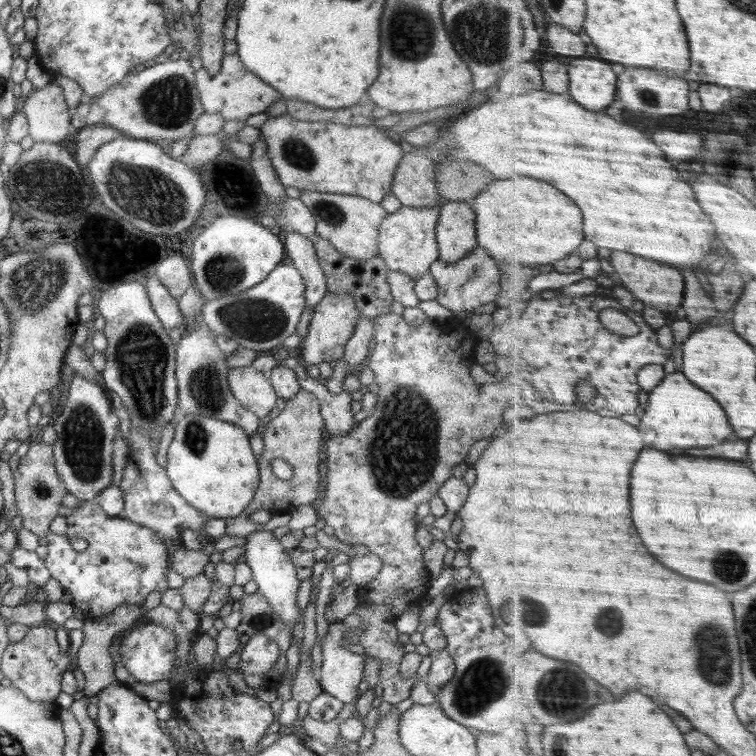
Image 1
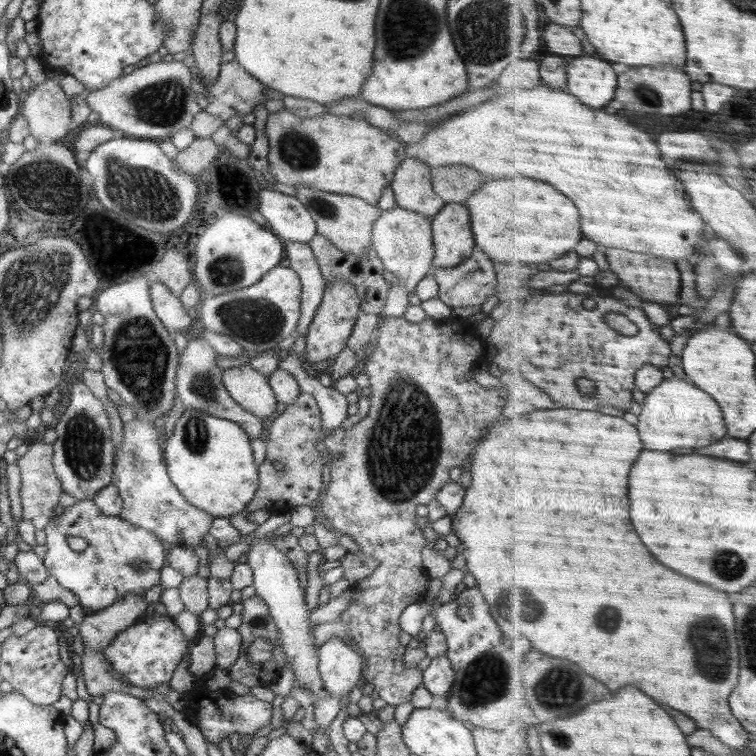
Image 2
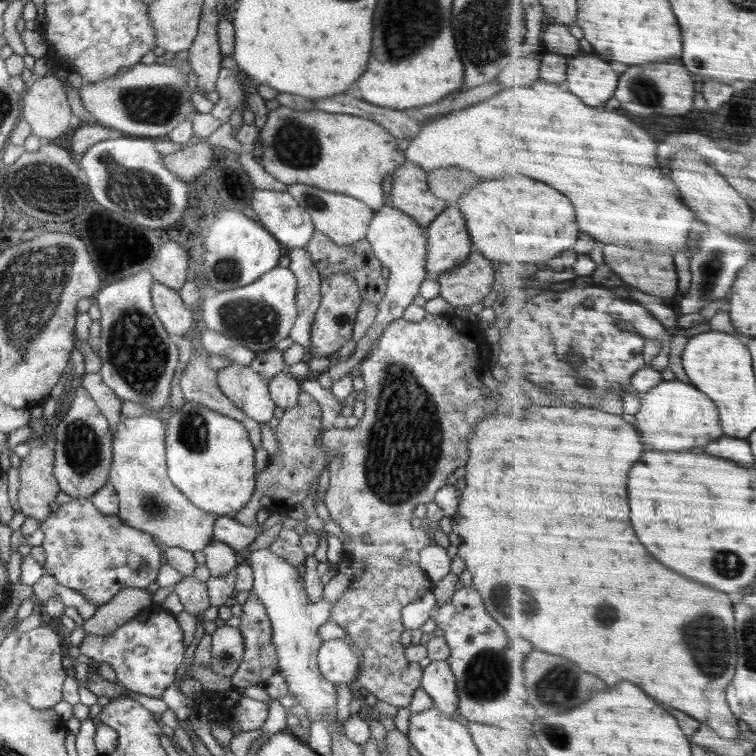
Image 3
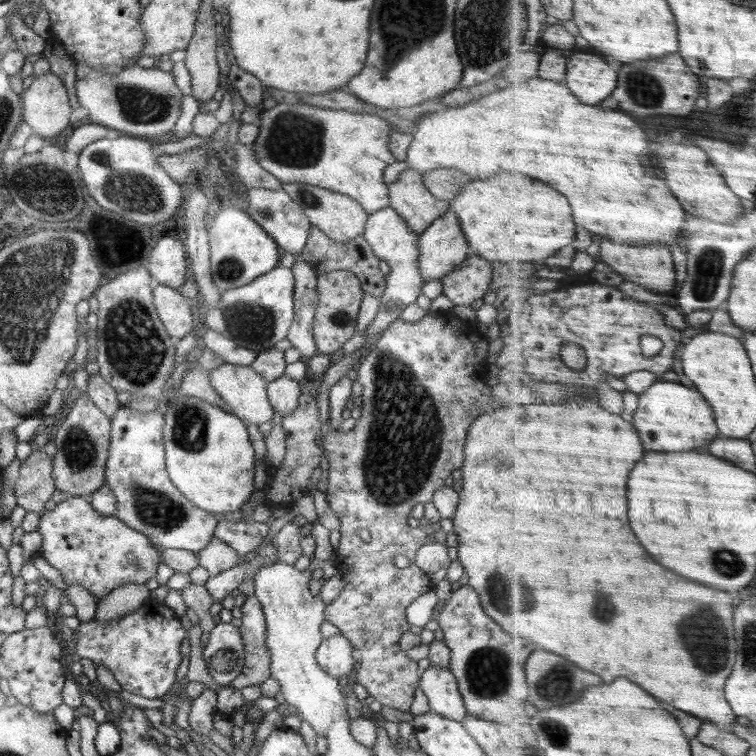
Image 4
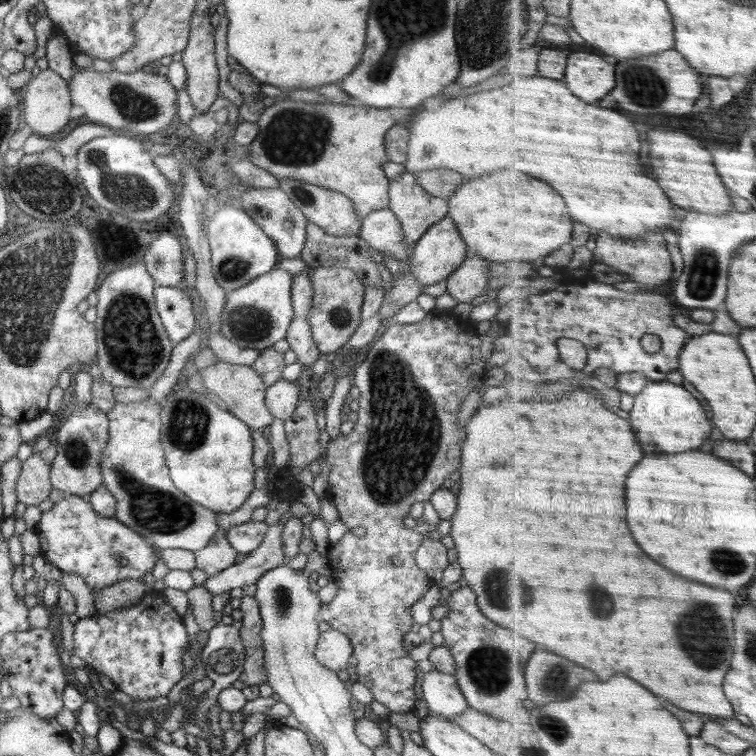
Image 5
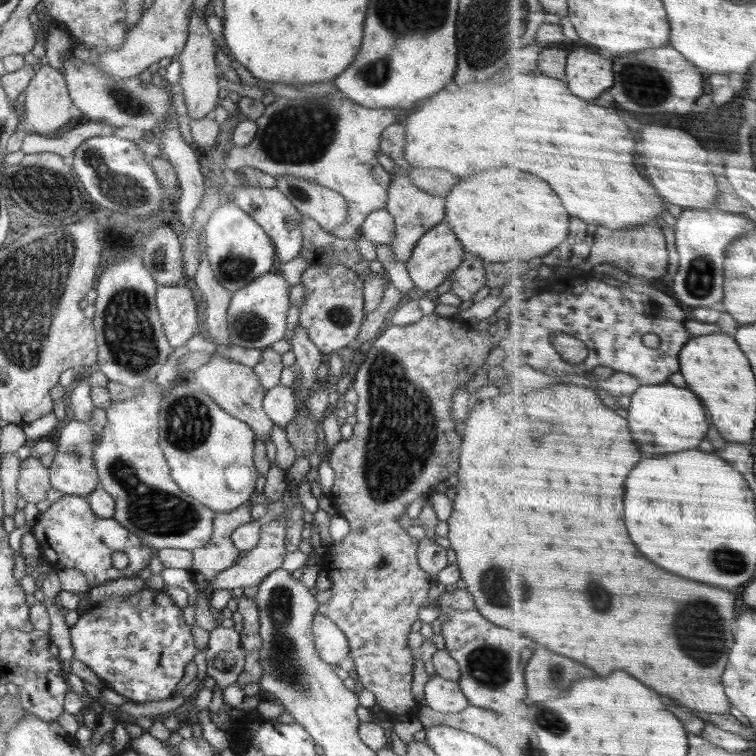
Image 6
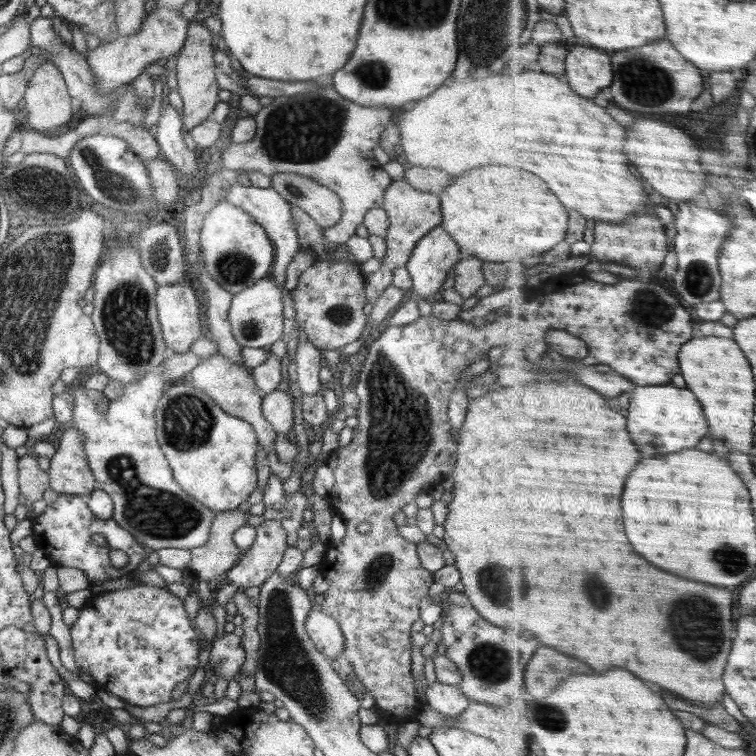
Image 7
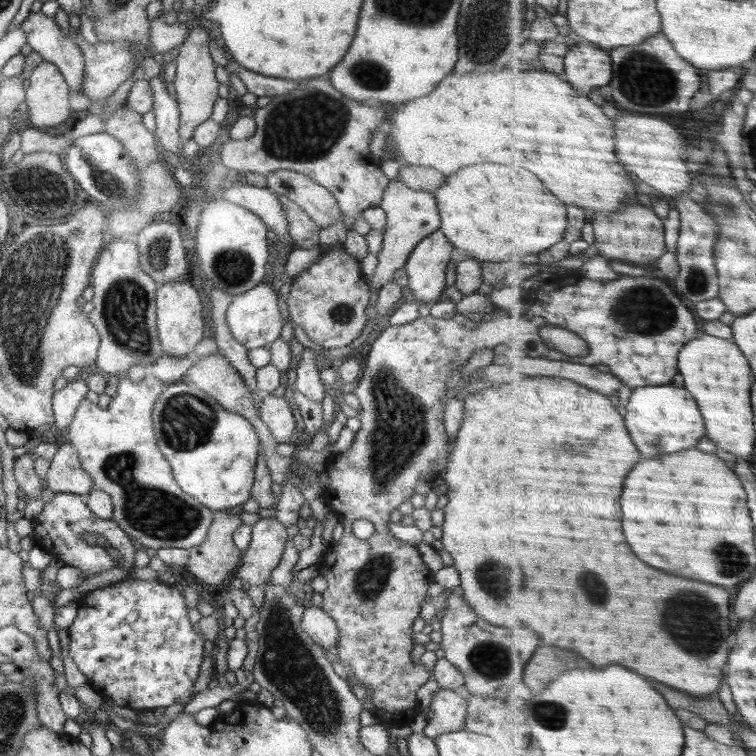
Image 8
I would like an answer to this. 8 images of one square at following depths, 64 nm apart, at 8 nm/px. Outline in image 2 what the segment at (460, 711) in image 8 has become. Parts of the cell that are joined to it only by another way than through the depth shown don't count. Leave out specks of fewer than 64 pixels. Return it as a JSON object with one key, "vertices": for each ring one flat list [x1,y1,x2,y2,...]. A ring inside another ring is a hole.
{"vertices":[[447,656,433,658,430,666,423,672,422,687,440,700,448,701,451,698,451,689,455,682,455,672]]}

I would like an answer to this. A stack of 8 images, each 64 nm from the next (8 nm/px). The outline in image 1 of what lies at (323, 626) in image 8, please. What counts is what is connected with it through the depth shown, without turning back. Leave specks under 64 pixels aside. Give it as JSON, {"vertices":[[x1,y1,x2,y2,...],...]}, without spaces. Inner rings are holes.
{"vertices":[[339,623,329,626,322,642,319,686,343,705,359,700,358,686,363,681,365,655,345,644,346,631]]}

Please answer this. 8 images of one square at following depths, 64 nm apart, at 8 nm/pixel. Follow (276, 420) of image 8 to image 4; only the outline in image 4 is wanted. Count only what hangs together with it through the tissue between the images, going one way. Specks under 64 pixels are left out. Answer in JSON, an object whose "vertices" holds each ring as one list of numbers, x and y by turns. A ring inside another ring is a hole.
{"vertices":[[282,375,276,380,267,383,267,396,280,416,288,416,298,406,300,400,300,385,287,375]]}

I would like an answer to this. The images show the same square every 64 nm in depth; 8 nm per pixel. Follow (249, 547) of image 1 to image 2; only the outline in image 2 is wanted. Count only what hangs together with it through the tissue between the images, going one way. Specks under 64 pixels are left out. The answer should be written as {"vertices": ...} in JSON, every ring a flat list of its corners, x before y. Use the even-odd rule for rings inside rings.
{"vertices":[[264,536,256,538,250,549,243,556,250,568,253,570,253,585,258,595,270,610,272,618,276,620,278,626,278,638,280,638,280,646,282,646,281,656,286,658,286,663,290,664,290,670,294,672,296,677,295,685,299,685,302,689,306,689,311,693,312,706,327,700,331,695,322,678,320,677,318,666,318,651,316,651,316,640,314,639,314,629,318,624,331,622,337,624,340,622,340,614,350,604,352,592,350,586,343,591,338,597,330,597,325,604,318,603,315,607,306,604,304,596,304,588,298,581,298,572,293,564,288,560,286,554,278,550,272,542,266,541]]}

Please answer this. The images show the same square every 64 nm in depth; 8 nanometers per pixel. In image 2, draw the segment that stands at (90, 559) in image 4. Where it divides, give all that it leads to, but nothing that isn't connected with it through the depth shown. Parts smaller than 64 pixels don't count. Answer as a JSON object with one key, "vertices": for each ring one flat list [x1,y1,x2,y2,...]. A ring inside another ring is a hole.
{"vertices":[[93,499,76,501,56,515,56,523,44,527,46,555,44,566,64,588,78,596,80,606,96,612,110,606,126,593,144,596,153,586,160,585,160,569,167,564,167,546,156,534,132,526,119,516,101,512],[68,538,84,538,88,547,81,552,72,550]]}

